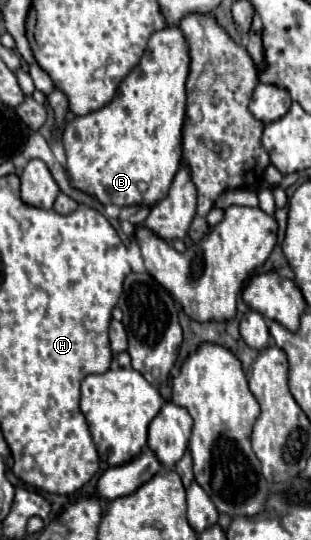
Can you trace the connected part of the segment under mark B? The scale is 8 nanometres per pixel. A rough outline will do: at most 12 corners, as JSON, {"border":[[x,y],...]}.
{"border":[[154,32],[64,128],[70,186],[152,208],[182,160],[188,46]]}

